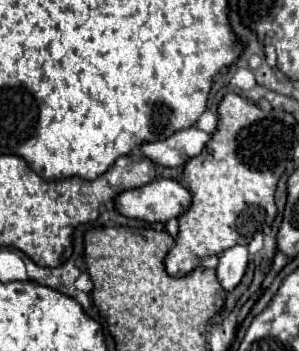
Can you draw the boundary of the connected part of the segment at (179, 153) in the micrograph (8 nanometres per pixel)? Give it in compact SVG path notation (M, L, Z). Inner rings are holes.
M192 126L158 142L144 142L140 150L158 166L184 166L188 158L194 158L194 154L202 152L206 138L210 138L210 134Z

